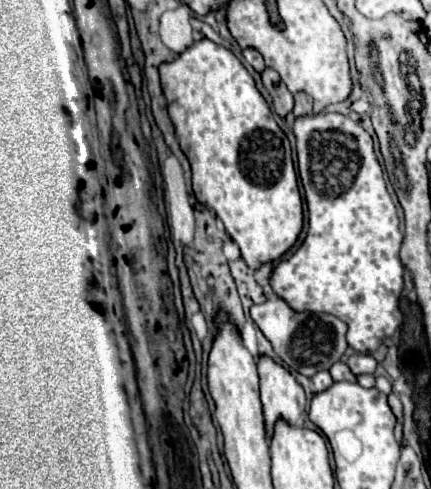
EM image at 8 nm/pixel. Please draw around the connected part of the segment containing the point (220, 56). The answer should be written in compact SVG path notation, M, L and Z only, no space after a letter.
M204 38L172 62L162 64L160 82L176 138L192 166L194 196L200 204L210 206L224 222L226 232L240 246L248 266L258 268L264 262L278 260L296 242L303 228L303 204L295 166L292 166L290 142L276 124L268 102L258 92L254 78L230 50Z

